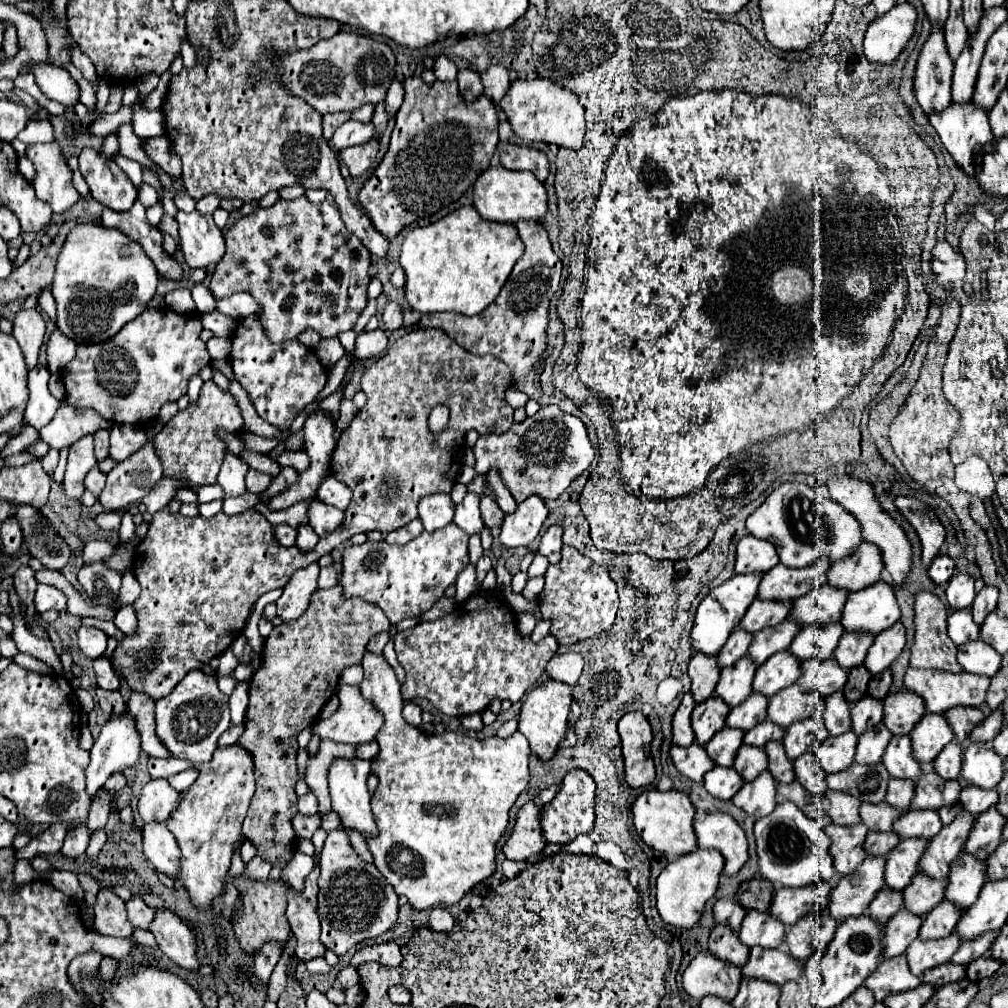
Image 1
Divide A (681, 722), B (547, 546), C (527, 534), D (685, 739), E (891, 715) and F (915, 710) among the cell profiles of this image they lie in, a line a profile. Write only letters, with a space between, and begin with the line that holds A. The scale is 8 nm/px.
A D
B
C
E F

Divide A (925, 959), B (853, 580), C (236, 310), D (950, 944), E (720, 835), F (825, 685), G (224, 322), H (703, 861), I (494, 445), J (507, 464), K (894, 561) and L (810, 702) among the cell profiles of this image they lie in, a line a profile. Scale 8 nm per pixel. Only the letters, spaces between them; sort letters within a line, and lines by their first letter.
A D
B
C
E
F
G
H
I J
K
L

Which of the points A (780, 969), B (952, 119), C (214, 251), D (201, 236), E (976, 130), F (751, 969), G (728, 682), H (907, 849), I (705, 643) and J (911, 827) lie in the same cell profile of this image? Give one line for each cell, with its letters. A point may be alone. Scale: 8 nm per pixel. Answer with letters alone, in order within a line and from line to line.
A F
B E
C D
G
H
I
J

